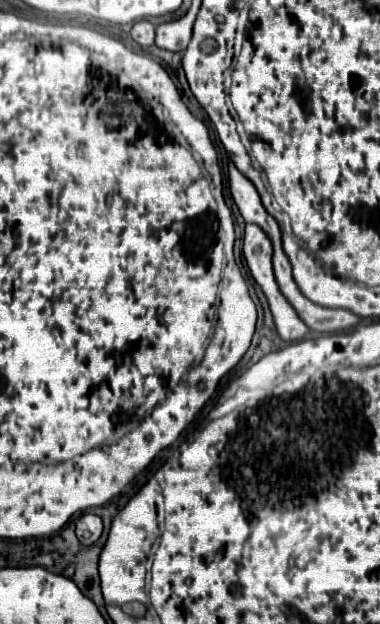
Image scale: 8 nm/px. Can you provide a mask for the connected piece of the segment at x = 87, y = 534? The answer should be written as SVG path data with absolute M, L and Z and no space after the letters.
M85 513L77 519L77 537L81 545L93 545L101 537L101 531L103 531L101 517L93 513Z

